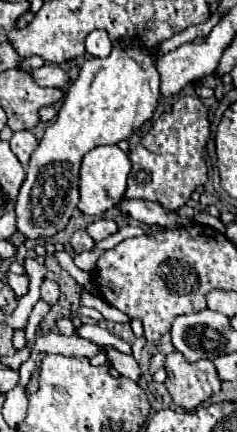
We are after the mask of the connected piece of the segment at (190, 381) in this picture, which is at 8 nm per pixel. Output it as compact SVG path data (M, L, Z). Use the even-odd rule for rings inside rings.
M173 351L167 355L165 371L165 387L173 401L183 409L195 409L221 387L215 365L205 359L191 363L181 353Z

